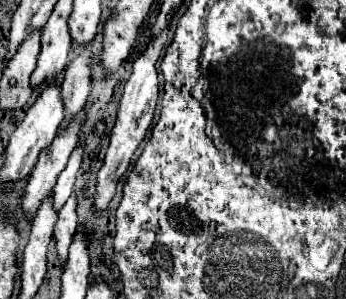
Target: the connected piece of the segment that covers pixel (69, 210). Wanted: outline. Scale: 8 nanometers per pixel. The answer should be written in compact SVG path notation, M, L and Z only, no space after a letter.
M71 195L67 199L65 207L59 211L59 219L57 219L57 225L55 225L55 231L53 231L55 249L57 249L57 255L59 255L61 269L65 269L65 265L67 265L69 245L71 245L73 235L77 231L77 213L75 213L75 207L77 207L77 201L75 201L75 195Z

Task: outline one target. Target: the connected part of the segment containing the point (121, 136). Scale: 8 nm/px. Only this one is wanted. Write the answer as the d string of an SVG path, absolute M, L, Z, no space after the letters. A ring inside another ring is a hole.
M167 29L161 35L157 35L147 45L147 49L139 55L139 59L133 63L133 73L131 73L129 81L125 83L123 97L121 97L121 105L119 105L119 113L117 113L117 121L115 121L115 127L111 131L111 145L107 149L103 167L97 173L97 195L93 199L93 207L95 207L95 213L97 215L101 215L109 207L109 201L115 195L115 187L117 187L121 175L127 171L135 149L139 147L139 143L147 135L147 129L149 129L149 125L153 121L153 113L155 113L157 97L159 97L159 83L157 83L155 61L159 59L159 53L165 47L165 43L167 43Z

